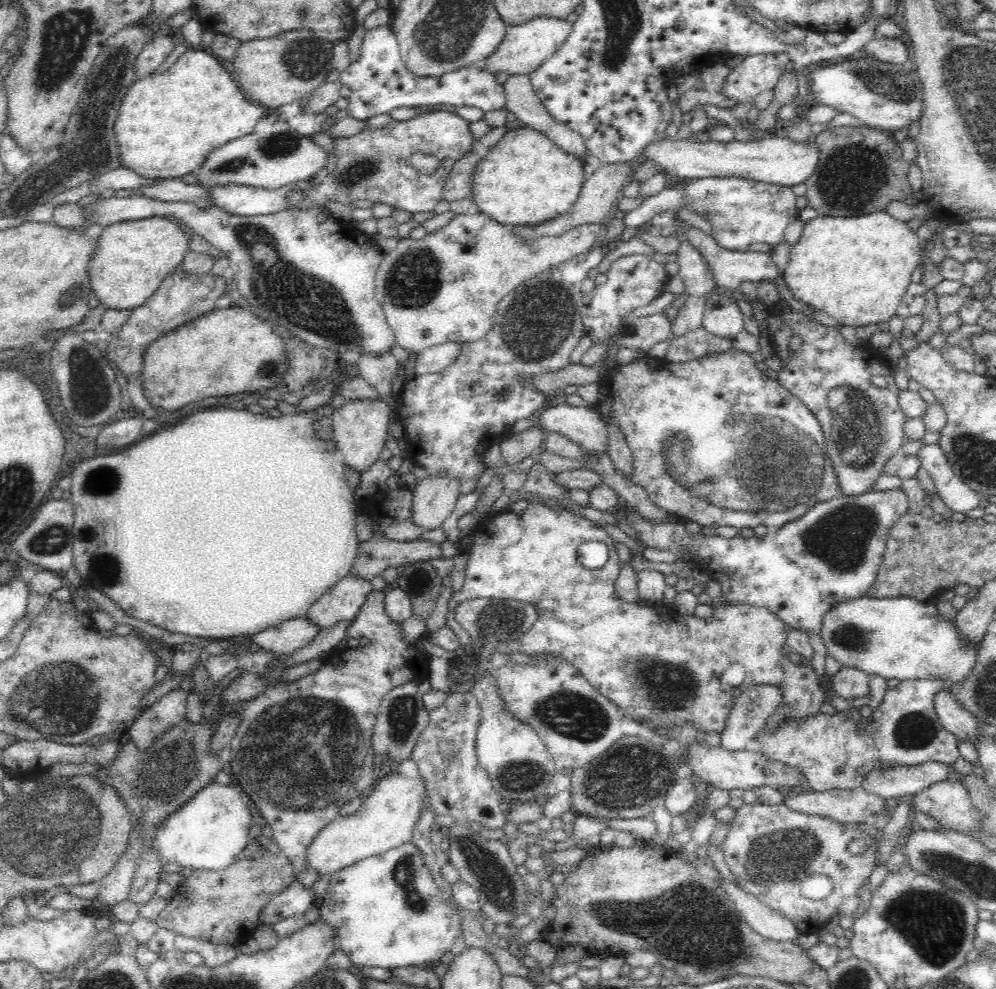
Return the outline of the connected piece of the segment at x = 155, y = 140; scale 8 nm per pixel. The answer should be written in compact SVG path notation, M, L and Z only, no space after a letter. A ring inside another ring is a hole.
M188 47L186 51L172 57L168 70L137 78L127 91L119 106L119 113L114 125L114 134L119 148L119 157L124 167L146 178L171 179L182 174L192 173L206 156L226 144L252 134L255 124L264 116L264 106L244 98L237 82L225 65L210 55L203 48Z

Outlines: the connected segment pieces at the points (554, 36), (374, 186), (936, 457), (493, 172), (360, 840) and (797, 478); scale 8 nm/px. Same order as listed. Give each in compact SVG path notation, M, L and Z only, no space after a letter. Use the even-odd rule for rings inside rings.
M536 17L518 25L507 25L498 48L484 61L486 70L502 78L508 74L530 74L564 44L573 22L562 18Z
M430 111L416 115L408 120L396 121L392 119L388 124L380 128L364 127L360 132L350 137L339 137L333 139L333 153L336 156L336 167L328 171L325 178L318 184L311 179L304 180L297 186L298 190L304 188L305 199L301 202L300 208L311 209L312 207L322 207L328 200L340 202L340 204L353 205L357 200L364 202L382 202L390 205L393 209L399 208L416 214L417 212L434 211L438 202L444 200L443 190L446 176L452 168L452 164L462 158L472 146L472 136L468 129L469 122L456 113L440 111ZM414 153L432 155L438 159L438 166L432 174L424 174L409 163Z
M922 443L916 457L920 459L920 466L932 478L948 511L966 513L979 506L980 494L954 476L950 463L938 444Z
M518 128L505 132L502 138L488 151L484 158L480 159L478 166L473 170L472 184L473 189L471 192L471 198L478 205L479 212L488 215L492 220L503 225L514 224L542 224L548 220L558 218L561 214L564 214L567 210L571 209L571 206L577 201L579 197L583 182L585 181L584 163L582 159L576 158L570 153L564 152L560 147L556 146L544 133L538 132L531 128Z
M395 769L377 780L363 797L364 804L356 812L332 820L307 847L306 868L316 872L318 878L330 876L363 858L379 856L411 841L422 804L429 798L420 776L412 780L398 774Z
M744 352L718 353L717 356L699 357L690 362L667 362L663 359L644 357L624 366L616 366L608 376L600 378L595 406L605 422L614 423L624 431L632 453L632 474L634 483L641 486L650 501L668 513L684 516L700 526L734 526L734 528L754 528L763 524L770 530L780 528L787 522L800 518L810 506L822 500L830 500L839 494L839 482L828 453L819 421L808 407L786 390L778 381L767 378L756 369L752 355Z

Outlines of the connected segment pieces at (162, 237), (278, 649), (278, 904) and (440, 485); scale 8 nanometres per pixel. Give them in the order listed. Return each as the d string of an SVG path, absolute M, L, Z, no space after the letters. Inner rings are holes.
M150 217L140 220L122 221L107 227L104 227L99 234L99 239L97 240L97 249L92 255L88 265L88 274L90 277L90 287L92 288L93 294L100 300L101 304L104 304L108 309L118 309L118 310L131 310L137 308L148 301L148 298L152 297L152 294L159 290L160 283L171 276L171 274L176 270L180 269L186 256L186 253L190 251L189 248L189 236L185 233L182 225L178 224L176 221L169 220L168 217Z
M296 617L253 634L251 642L259 646L260 650L269 651L274 656L289 655L307 645L319 630L320 627L314 625L310 619Z
M293 881L286 890L272 897L271 901L263 914L260 914L260 922L273 926L282 920L304 915L315 903L315 896L311 890L304 889L300 882Z
M443 472L417 481L411 491L410 521L420 527L422 533L440 528L456 506L458 490L458 479Z

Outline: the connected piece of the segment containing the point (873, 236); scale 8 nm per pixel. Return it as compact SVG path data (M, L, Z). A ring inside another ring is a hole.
M885 210L858 217L822 217L808 220L800 238L791 244L791 254L782 273L794 299L822 310L840 326L858 330L871 324L884 323L897 314L900 302L910 286L912 272L921 263L921 243L916 231Z

